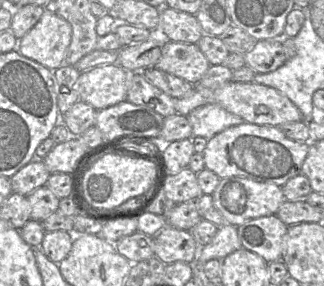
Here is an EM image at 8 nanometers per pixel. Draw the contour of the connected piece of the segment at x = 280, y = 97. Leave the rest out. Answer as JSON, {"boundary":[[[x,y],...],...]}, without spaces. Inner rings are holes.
{"boundary":[[[230,81],[216,89],[194,85],[185,97],[174,99],[176,114],[187,116],[194,109],[206,104],[218,104],[228,112],[235,114],[247,123],[279,127],[281,124],[303,120],[296,105],[276,89],[254,82],[242,83]]]}

